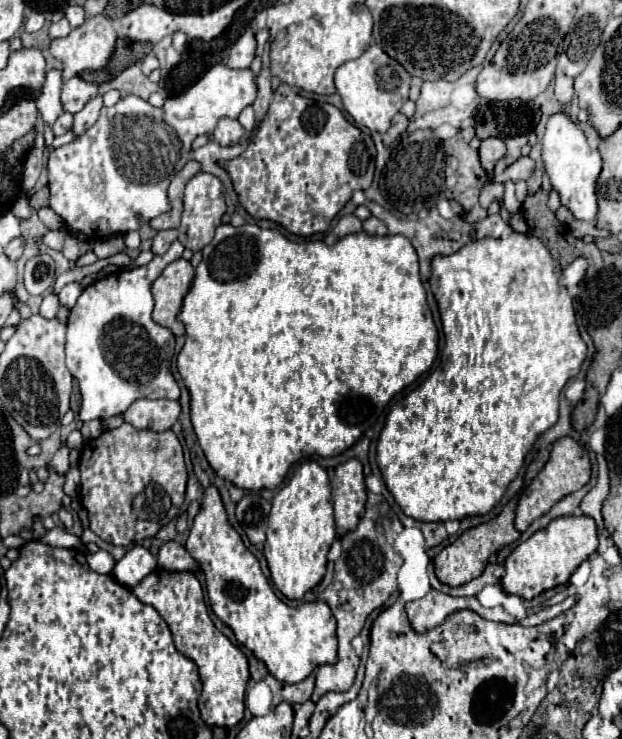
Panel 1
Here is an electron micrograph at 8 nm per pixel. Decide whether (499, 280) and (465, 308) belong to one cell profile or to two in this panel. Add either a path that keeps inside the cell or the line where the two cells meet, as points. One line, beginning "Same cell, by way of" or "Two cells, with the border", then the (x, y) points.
Same cell, by way of (487, 302)

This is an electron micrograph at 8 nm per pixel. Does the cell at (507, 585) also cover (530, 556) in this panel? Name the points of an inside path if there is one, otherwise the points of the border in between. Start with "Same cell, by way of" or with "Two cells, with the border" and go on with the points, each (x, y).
Same cell, by way of (529, 579)

